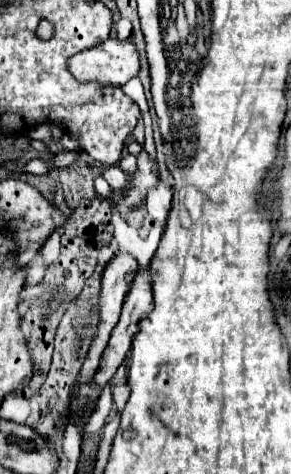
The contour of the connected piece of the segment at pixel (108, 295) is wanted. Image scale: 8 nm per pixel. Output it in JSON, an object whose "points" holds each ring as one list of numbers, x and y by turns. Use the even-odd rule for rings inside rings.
{"points":[[115,253,115,257,109,261,105,273,103,273,103,279,101,279,101,297,99,297,99,325,97,325,97,333,93,337,93,343,91,343,91,349,89,349,89,355,81,367,81,373,79,373,79,379,75,383,75,387,79,387,81,383,87,383,95,373,97,373,97,367,99,367,99,361,101,361,101,355,107,347,107,341,109,341,109,335,113,331,113,327,117,325,119,321,119,315,121,315,121,307,123,307,123,301,125,301,125,295,129,293,129,287,135,279,135,273,137,273,139,265,137,261,129,255,129,253]]}

